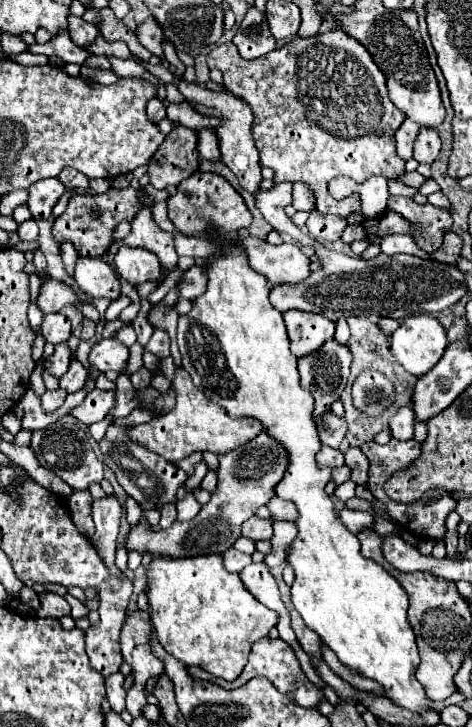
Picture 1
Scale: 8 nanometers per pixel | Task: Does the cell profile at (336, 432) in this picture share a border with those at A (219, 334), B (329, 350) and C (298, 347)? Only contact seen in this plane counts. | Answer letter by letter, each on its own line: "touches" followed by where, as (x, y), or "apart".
A: touches (317, 431)
B: touches (322, 413)
C: apart

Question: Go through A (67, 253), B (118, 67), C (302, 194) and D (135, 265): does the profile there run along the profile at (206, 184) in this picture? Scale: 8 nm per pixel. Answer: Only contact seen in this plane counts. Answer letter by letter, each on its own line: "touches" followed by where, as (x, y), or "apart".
A: apart
B: apart
C: apart
D: apart

